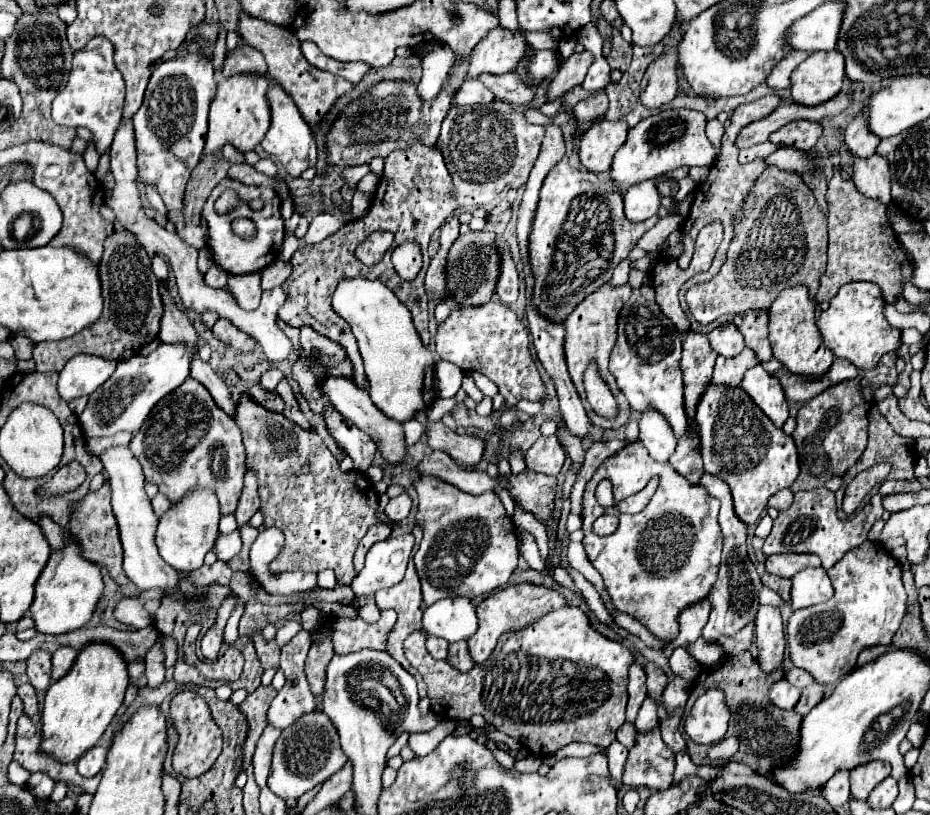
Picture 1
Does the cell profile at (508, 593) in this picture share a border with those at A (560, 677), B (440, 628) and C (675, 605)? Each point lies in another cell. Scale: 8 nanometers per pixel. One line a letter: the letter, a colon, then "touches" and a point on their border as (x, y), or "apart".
A: touches (519, 629)
B: touches (477, 623)
C: apart

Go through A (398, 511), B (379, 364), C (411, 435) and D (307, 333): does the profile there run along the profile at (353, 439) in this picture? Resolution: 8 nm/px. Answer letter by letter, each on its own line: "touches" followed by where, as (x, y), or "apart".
A: apart
B: apart
C: apart
D: touches (323, 407)

